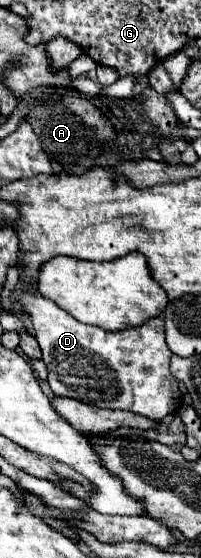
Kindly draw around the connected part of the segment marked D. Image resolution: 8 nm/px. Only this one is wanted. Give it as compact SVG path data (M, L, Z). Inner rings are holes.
M21 291L19 301L31 313L35 339L49 371L47 383L55 395L101 409L131 411L153 421L177 411L181 391L169 371L173 353L165 343L163 317L155 317L139 329L127 329L127 333L107 333L105 329L79 323L73 315L41 295Z

